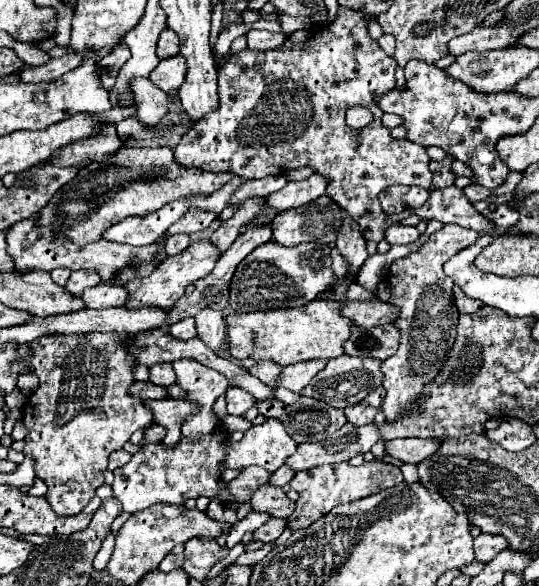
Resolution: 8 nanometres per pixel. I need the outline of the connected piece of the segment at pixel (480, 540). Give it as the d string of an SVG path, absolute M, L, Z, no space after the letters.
M482 532L478 538L474 538L474 554L476 554L476 560L480 562L490 562L504 548L508 548L504 536L498 536L498 534L490 536Z

